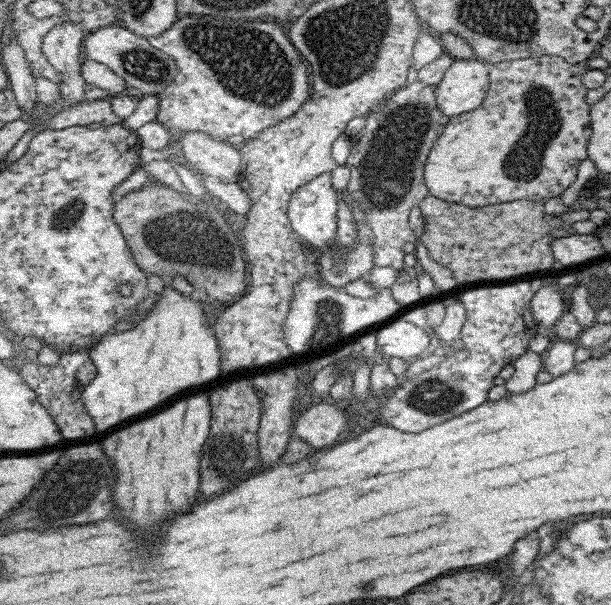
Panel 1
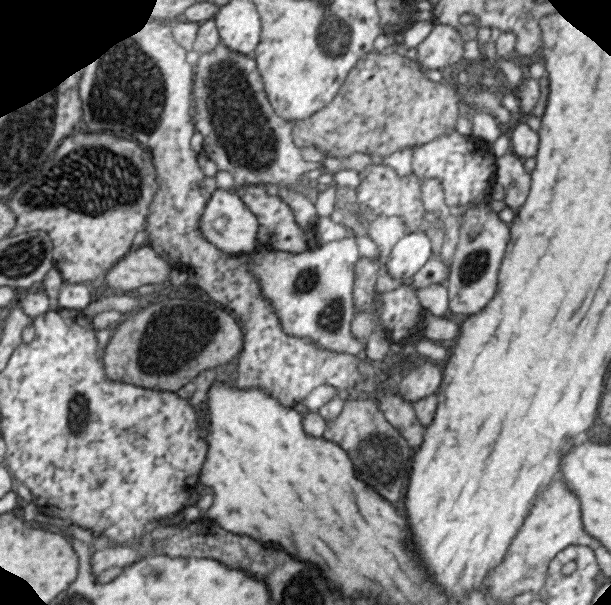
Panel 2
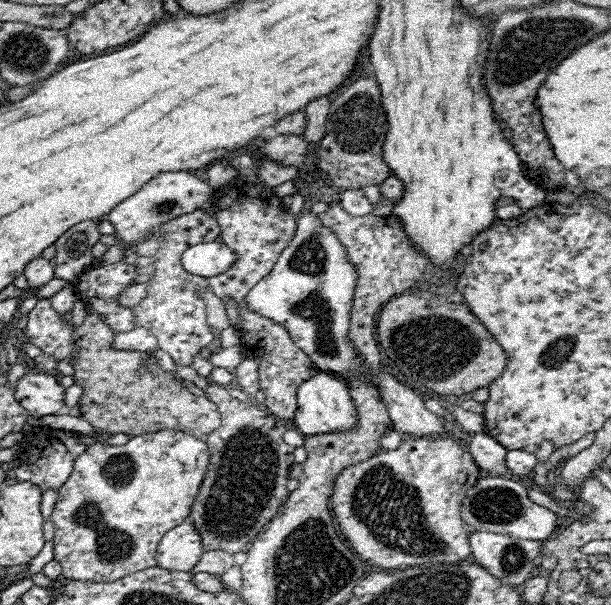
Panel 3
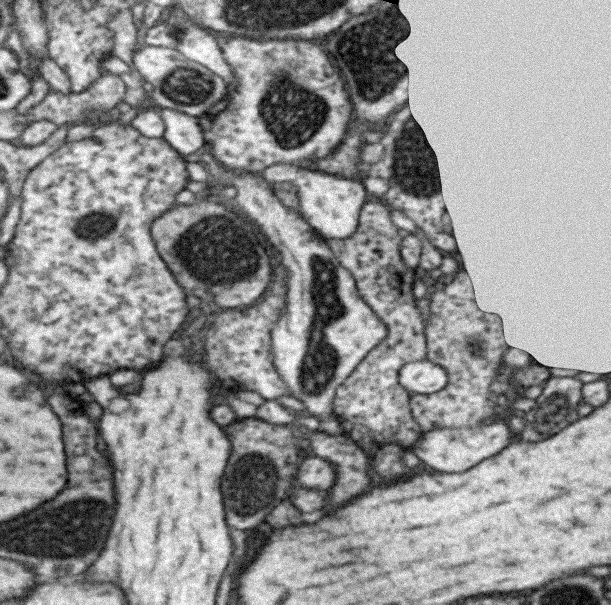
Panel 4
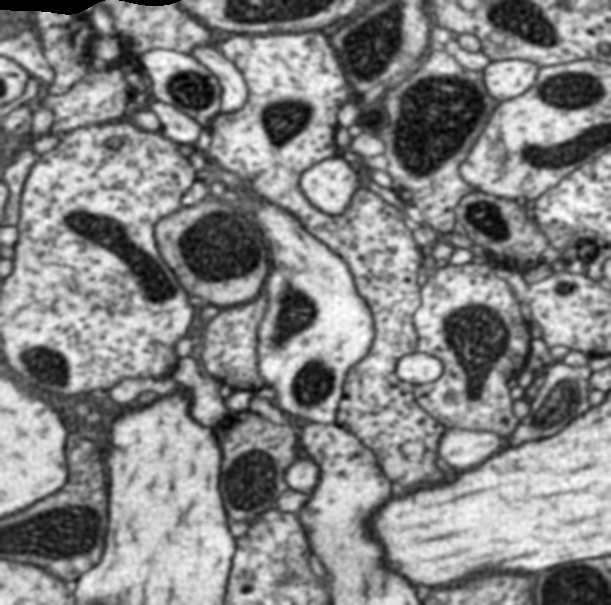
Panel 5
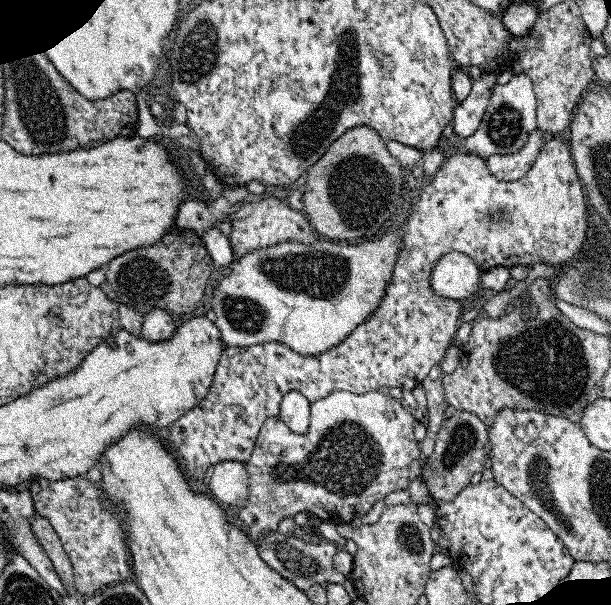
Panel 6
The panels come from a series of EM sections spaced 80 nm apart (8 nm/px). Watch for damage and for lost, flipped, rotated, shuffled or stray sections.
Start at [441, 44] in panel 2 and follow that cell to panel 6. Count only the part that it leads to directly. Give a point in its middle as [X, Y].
[445, 594]

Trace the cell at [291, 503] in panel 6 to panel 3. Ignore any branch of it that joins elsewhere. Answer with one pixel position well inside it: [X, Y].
[174, 309]

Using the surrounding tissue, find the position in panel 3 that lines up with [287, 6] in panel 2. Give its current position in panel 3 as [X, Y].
[133, 529]

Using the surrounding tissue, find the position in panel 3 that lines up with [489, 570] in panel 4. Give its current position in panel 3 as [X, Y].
[112, 78]

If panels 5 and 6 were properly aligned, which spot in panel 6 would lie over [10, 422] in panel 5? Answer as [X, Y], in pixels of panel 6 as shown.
[136, 35]

